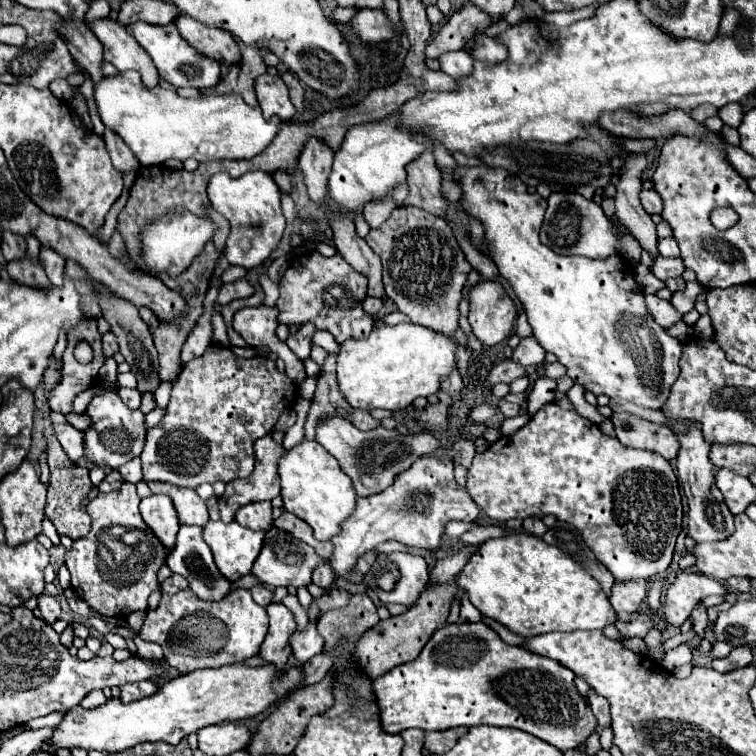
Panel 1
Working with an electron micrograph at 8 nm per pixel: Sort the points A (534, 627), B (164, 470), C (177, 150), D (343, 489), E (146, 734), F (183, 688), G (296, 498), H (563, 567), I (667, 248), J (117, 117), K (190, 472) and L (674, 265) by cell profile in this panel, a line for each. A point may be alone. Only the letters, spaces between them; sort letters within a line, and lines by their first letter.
A H
B K
C J
D G
E F
I
L

